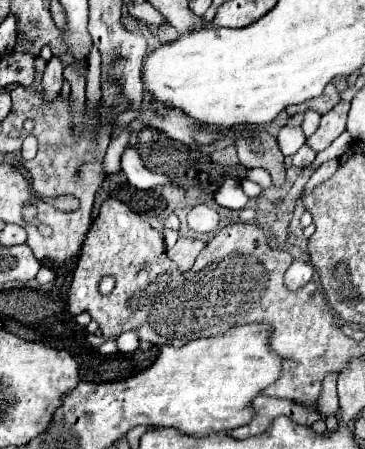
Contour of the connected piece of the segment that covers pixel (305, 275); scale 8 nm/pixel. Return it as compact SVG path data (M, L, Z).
M294 260L292 266L290 266L288 272L286 272L284 284L286 284L286 288L296 290L296 288L304 286L306 282L310 282L312 276L314 276L314 268L312 268L308 262L304 262L304 260Z

